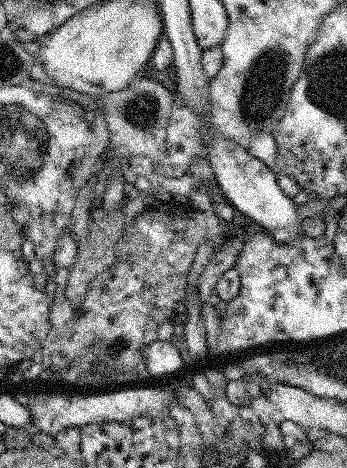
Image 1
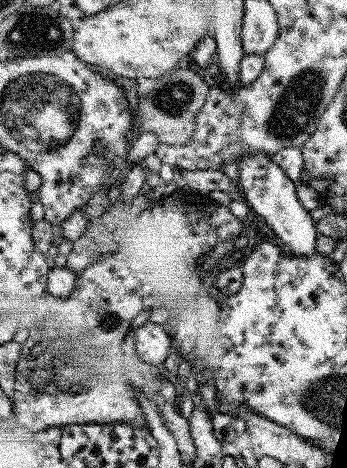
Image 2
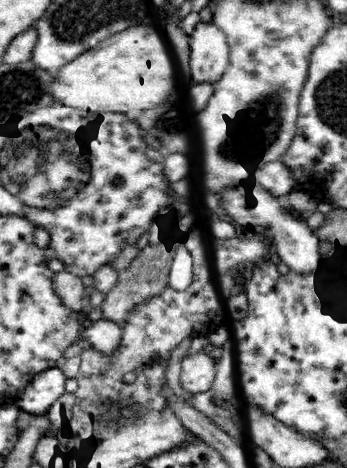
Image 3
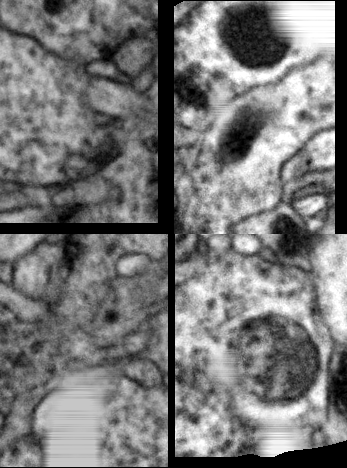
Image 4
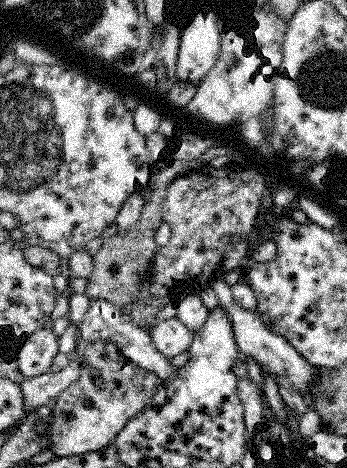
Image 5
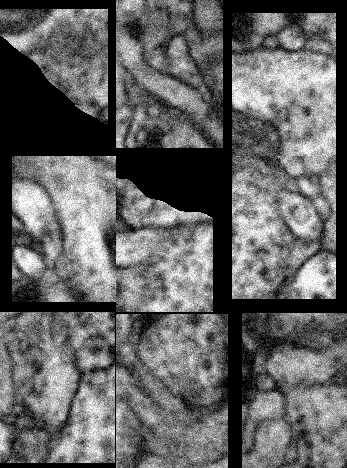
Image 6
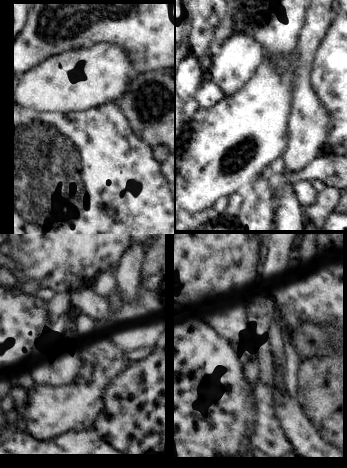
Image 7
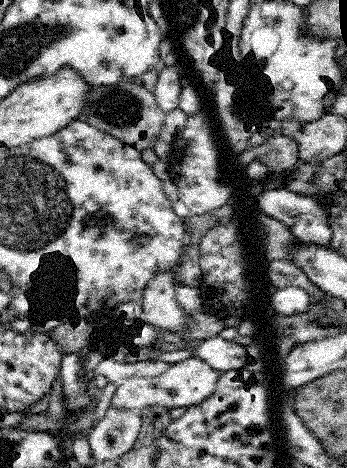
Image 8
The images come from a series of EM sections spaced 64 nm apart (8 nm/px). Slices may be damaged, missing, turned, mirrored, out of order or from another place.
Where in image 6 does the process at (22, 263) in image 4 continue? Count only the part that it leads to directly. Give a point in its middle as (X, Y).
(273, 438)

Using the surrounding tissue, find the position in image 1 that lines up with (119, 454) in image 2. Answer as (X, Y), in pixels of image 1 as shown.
(142, 446)

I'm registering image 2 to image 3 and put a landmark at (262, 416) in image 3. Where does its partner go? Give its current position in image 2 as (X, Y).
(240, 397)

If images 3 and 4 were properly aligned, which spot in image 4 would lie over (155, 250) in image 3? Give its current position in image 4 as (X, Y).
(160, 289)

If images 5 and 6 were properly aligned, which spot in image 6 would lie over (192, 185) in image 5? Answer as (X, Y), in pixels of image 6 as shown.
(149, 340)

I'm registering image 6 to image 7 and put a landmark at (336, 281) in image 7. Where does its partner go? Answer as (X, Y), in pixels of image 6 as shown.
(182, 270)

